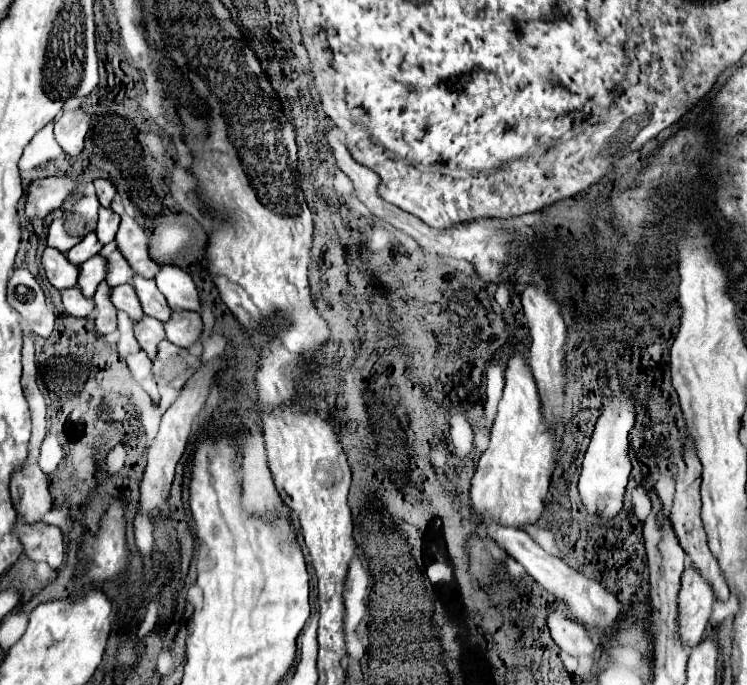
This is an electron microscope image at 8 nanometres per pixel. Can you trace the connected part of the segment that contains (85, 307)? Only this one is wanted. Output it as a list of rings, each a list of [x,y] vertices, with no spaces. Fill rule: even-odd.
[[[77,287],[65,289],[61,293],[63,307],[73,317],[89,317],[93,313],[93,299],[85,299]]]

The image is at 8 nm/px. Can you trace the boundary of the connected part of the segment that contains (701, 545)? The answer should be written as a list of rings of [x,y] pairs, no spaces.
[[[687,483],[681,487],[681,491],[677,489],[677,495],[673,499],[673,509],[671,509],[671,523],[673,523],[673,529],[677,533],[677,539],[683,547],[683,551],[691,557],[693,565],[709,579],[715,595],[719,601],[725,601],[729,597],[729,589],[727,589],[727,583],[725,583],[725,577],[723,577],[723,571],[717,563],[717,559],[713,557],[709,545],[707,545],[707,533],[705,533],[705,527],[703,527],[703,521],[701,521],[701,497],[699,497],[699,483]]]

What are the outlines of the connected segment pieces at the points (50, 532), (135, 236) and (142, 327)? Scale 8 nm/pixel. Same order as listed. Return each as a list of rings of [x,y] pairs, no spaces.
[[[17,519],[17,535],[25,547],[25,553],[33,561],[45,561],[51,569],[59,569],[65,559],[65,541],[59,527],[53,525],[27,525]]]
[[[119,195],[115,197],[115,201],[112,201],[110,207],[115,213],[121,215],[121,225],[119,225],[119,231],[115,237],[119,251],[123,251],[123,257],[127,259],[127,263],[131,265],[131,269],[135,273],[143,275],[145,279],[153,279],[155,271],[159,271],[159,265],[149,257],[145,231],[125,213],[125,209],[119,201]]]
[[[145,315],[143,319],[135,321],[135,339],[139,341],[141,349],[153,359],[155,351],[157,351],[157,343],[161,339],[165,339],[165,335],[163,335],[163,323]]]

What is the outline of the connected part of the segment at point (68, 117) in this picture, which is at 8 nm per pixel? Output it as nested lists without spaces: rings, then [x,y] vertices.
[[[83,109],[65,111],[55,123],[55,139],[65,153],[79,155],[85,143],[85,135],[91,129],[91,119]]]

